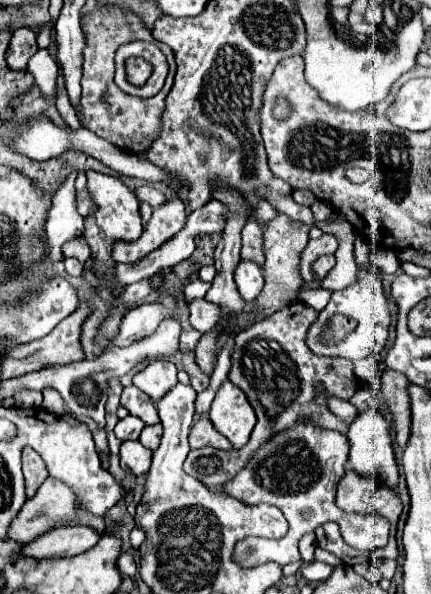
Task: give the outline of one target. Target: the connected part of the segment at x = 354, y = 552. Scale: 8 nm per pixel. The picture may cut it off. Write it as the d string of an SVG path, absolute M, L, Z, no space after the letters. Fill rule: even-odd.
M324 523L316 529L316 537L318 537L318 545L330 553L334 553L338 559L342 559L344 565L356 565L356 563L364 563L368 559L372 559L370 553L362 553L358 549L352 549L350 545L344 543L338 525L336 523Z

